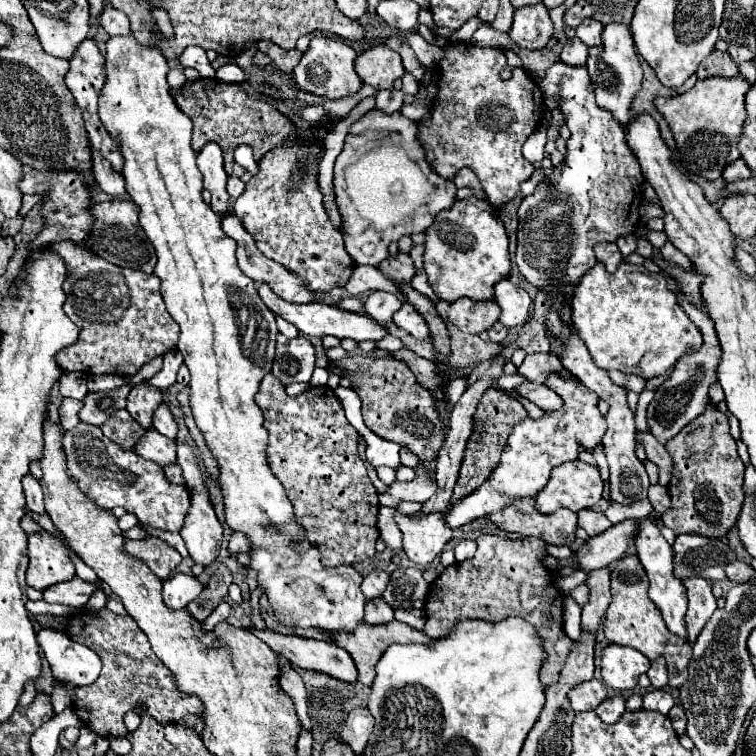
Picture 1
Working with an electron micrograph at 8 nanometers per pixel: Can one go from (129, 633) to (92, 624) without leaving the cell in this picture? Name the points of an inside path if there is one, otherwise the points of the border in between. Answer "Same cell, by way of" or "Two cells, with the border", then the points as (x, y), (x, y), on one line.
Same cell, by way of (126, 638), (113, 631)

